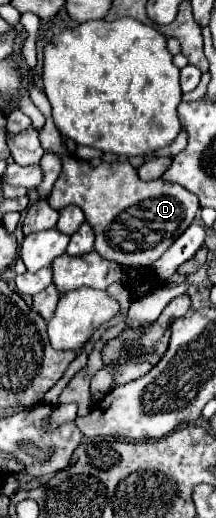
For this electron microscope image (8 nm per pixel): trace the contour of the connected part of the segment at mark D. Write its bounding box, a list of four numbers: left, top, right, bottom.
[29,83,199,266]

